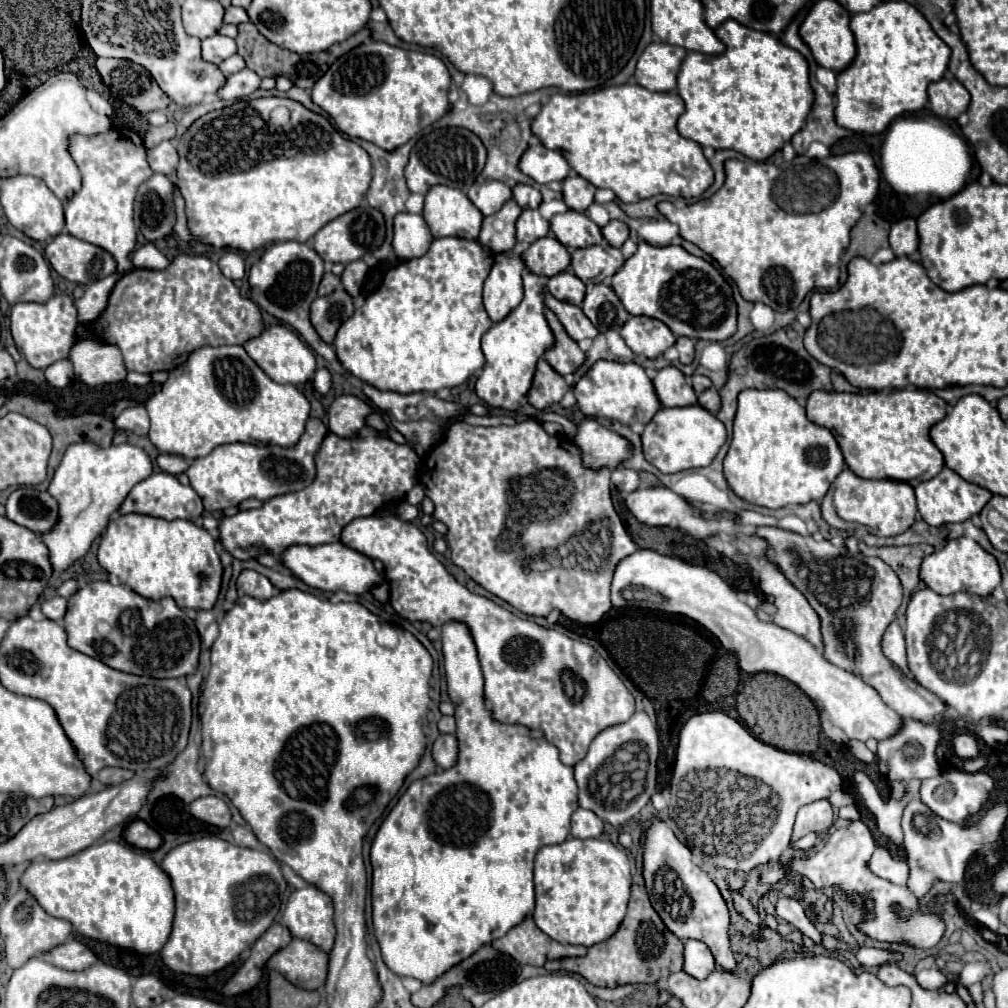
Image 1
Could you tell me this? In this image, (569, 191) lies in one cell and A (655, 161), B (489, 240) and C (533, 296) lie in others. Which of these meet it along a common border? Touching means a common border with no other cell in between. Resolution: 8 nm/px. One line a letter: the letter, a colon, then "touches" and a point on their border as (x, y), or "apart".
A: touches (586, 179)
B: apart
C: apart

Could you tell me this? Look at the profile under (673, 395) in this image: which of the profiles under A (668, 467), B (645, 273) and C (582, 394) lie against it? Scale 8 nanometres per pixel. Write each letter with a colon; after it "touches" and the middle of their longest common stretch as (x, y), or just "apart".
A: touches (679, 406)
B: apart
C: touches (656, 393)

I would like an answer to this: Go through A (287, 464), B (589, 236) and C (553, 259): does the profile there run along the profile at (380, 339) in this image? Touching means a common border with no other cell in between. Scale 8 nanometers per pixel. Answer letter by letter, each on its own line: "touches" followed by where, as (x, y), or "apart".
A: apart
B: apart
C: apart

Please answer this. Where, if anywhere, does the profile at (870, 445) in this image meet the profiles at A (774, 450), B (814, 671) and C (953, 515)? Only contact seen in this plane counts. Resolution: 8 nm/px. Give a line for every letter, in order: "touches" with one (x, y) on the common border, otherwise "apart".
A: touches (830, 431)
B: apart
C: touches (931, 477)

